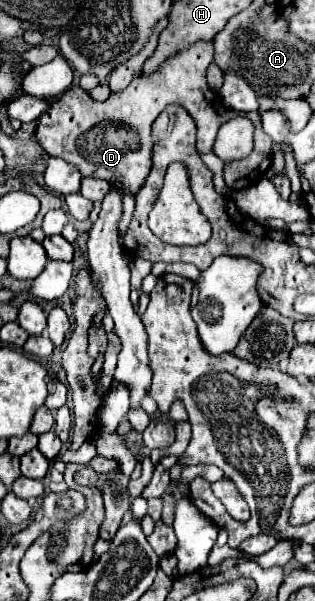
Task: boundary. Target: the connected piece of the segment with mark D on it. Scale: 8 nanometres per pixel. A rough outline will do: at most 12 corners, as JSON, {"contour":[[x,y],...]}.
{"contour":[[214,43],[168,59],[102,103],[70,87],[34,133],[84,177],[136,193],[168,103],[210,153],[238,115],[206,83]]}

